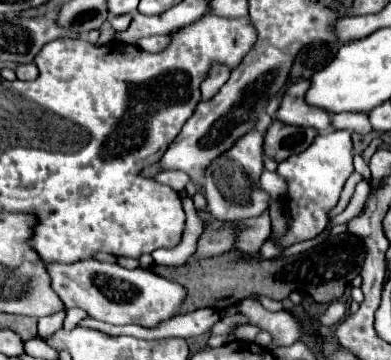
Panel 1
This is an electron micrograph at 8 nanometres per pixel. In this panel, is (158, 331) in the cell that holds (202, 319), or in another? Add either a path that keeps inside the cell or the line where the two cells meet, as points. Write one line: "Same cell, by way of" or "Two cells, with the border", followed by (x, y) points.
Same cell, by way of (201, 329)

